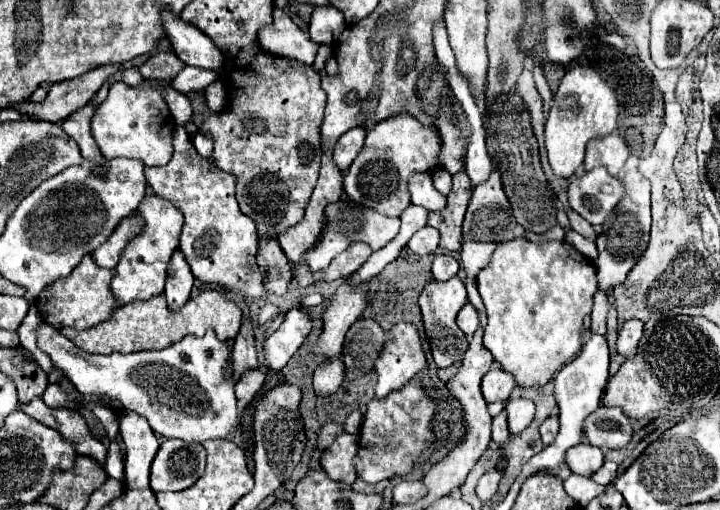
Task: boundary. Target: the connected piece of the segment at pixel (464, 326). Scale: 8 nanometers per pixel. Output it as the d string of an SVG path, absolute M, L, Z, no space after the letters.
M465 304L457 314L457 326L465 332L465 336L473 336L473 332L479 328L479 318L471 304Z

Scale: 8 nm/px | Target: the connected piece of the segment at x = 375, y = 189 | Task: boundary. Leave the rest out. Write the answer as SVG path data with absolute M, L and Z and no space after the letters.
M399 114L379 122L367 132L361 152L343 176L345 194L363 206L383 212L385 216L401 216L401 212L411 204L407 176L417 170L437 170L439 144L439 134L433 128L421 126L413 116Z

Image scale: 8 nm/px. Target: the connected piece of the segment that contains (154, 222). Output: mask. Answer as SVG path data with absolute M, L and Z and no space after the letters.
M147 194L141 200L141 204L137 206L137 210L133 212L133 216L143 220L143 228L125 246L121 260L115 266L115 276L111 280L111 292L119 306L125 306L125 304L131 304L137 300L145 302L153 296L163 294L163 286L165 286L165 278L167 278L167 264L169 264L175 248L179 246L179 236L181 236L181 228L183 228L181 210L171 200L165 200L159 194Z

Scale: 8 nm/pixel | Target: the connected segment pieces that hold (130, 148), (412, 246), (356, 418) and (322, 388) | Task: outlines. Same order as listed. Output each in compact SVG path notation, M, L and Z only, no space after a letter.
M147 80L139 88L129 88L123 82L115 82L109 88L107 100L97 106L91 118L91 134L107 160L125 156L137 158L145 166L163 166L171 160L171 128L175 128L175 120L169 118L169 108L161 96L161 86L165 84L169 82Z
M423 226L421 230L417 230L413 234L413 238L409 240L409 250L417 252L417 254L435 254L439 250L439 232L437 228L431 226Z
M355 410L347 416L345 420L345 432L349 434L359 434L363 422L363 415L359 410Z
M335 360L335 364L323 364L323 368L317 368L313 374L313 388L319 398L327 398L335 394L345 380L345 366L341 360Z

